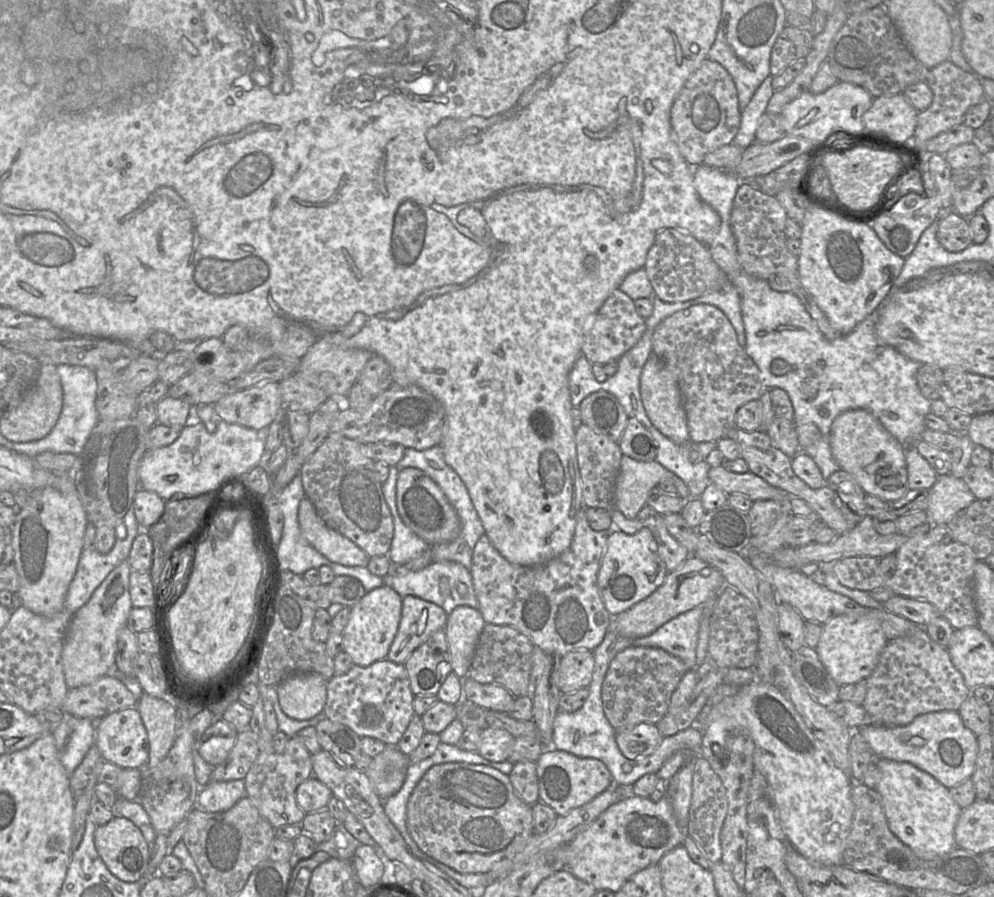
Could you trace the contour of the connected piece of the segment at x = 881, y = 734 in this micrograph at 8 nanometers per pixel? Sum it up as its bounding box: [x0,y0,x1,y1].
[857,710,977,788]

